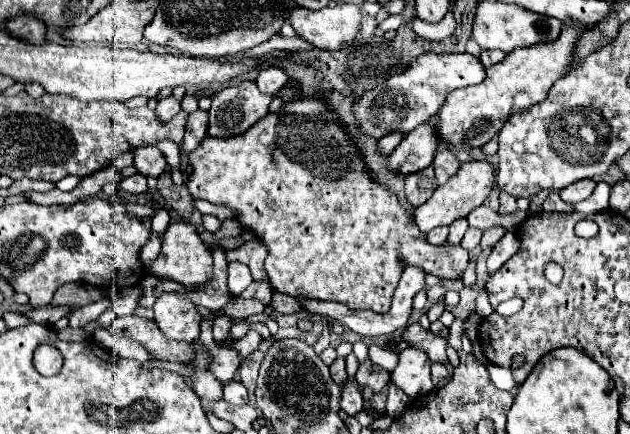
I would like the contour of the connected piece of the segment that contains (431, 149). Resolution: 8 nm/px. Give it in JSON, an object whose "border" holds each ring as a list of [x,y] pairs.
{"border":[[[423,124],[409,132],[401,144],[391,152],[387,170],[399,172],[399,174],[413,174],[421,172],[433,162],[435,150],[437,150],[439,136],[431,124]]]}

